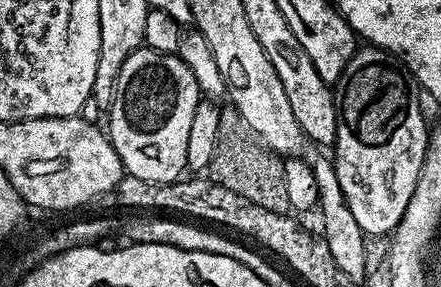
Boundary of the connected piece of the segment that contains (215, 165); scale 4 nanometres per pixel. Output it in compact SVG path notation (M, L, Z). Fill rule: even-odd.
M223 107L219 110L217 147L213 151L209 177L221 187L229 187L229 191L241 195L241 199L249 199L249 203L265 207L265 211L284 215L292 212L289 191L285 188L284 158L270 151L256 138L234 107Z

